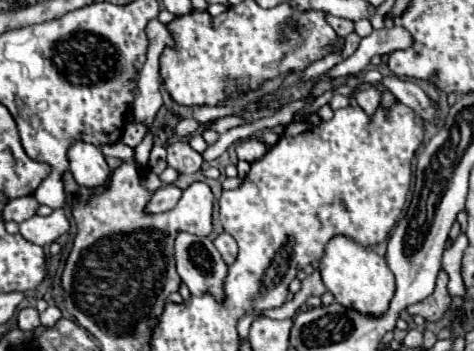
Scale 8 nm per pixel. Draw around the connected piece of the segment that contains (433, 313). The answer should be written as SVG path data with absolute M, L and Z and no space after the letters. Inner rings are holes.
M442 269L438 273L438 281L436 281L436 289L430 297L426 297L426 301L420 301L418 305L410 305L410 309L406 309L410 315L422 315L428 323L436 323L444 317L444 313L450 309L452 305L452 297L446 289L448 285L448 273Z

